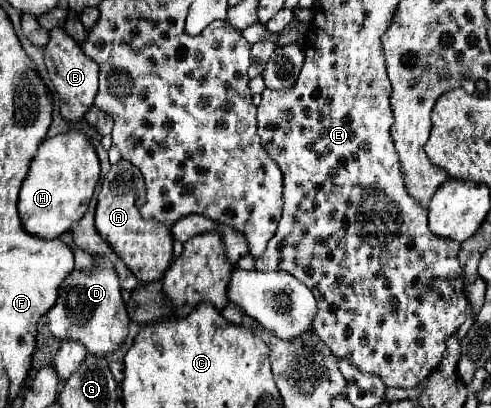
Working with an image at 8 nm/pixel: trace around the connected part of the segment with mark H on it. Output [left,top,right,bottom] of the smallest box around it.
[19,131,99,239]

